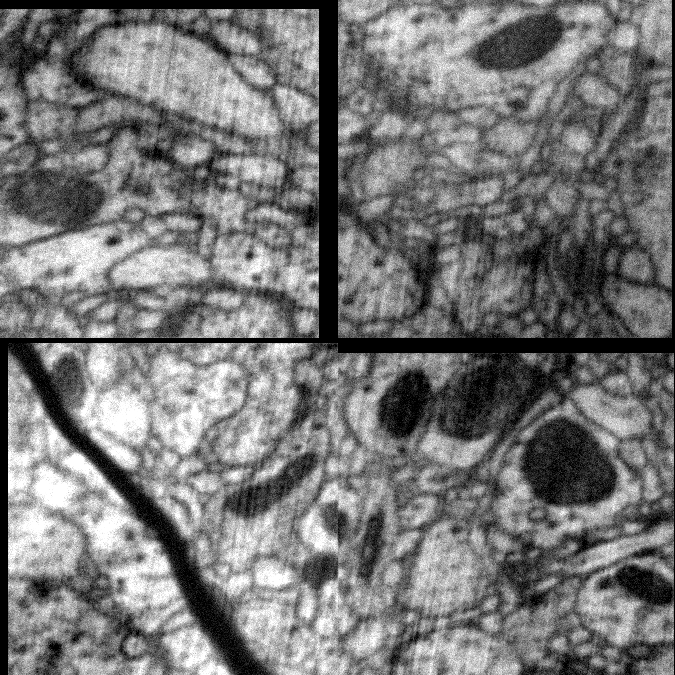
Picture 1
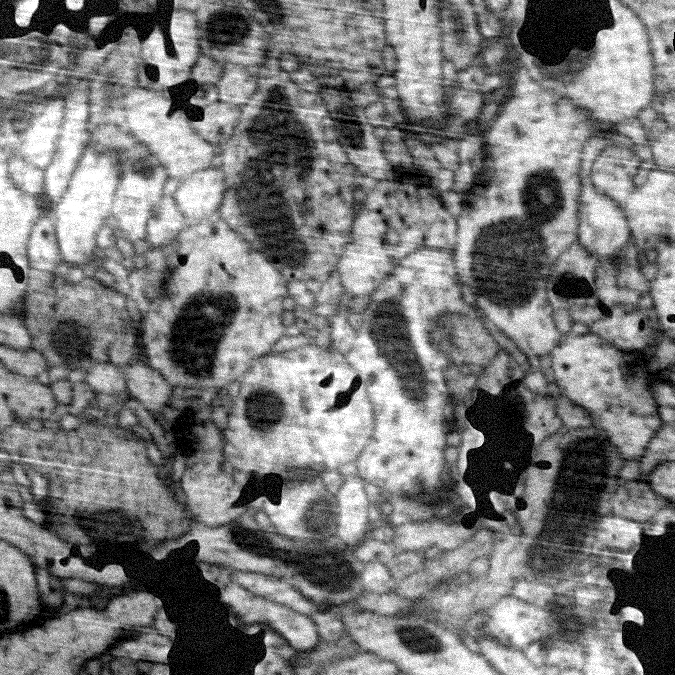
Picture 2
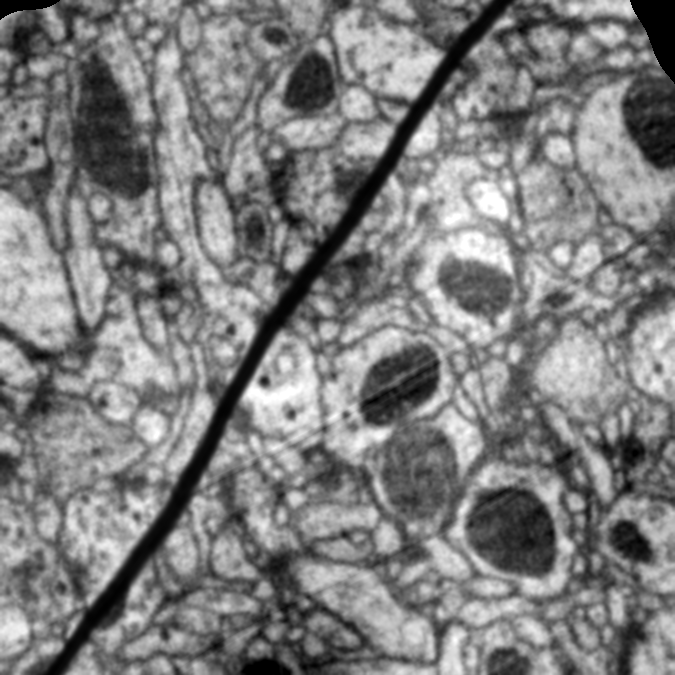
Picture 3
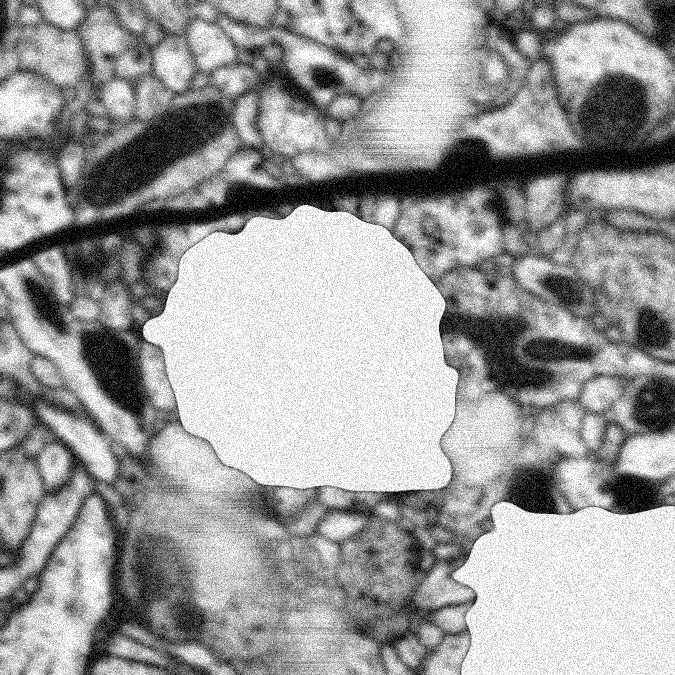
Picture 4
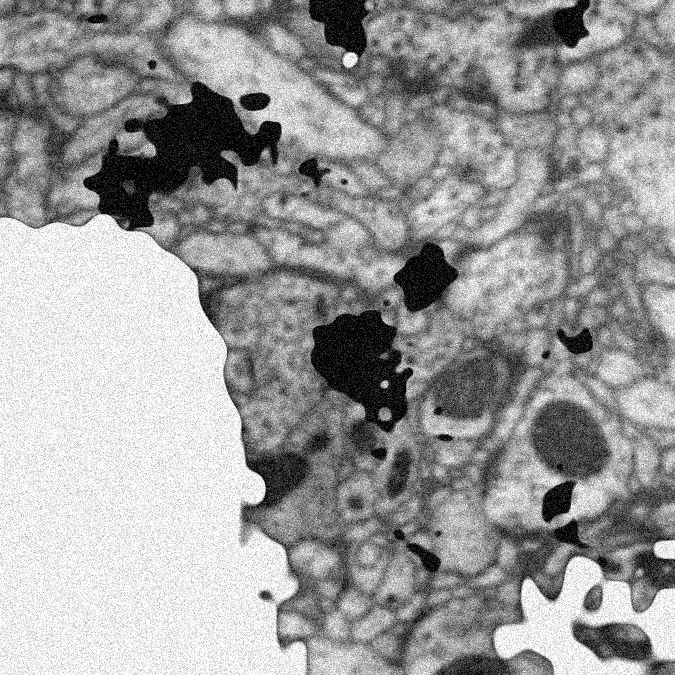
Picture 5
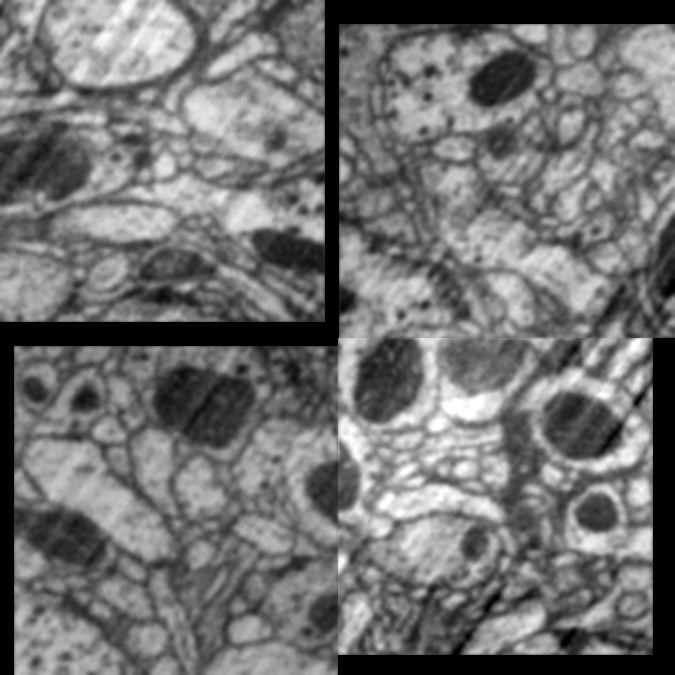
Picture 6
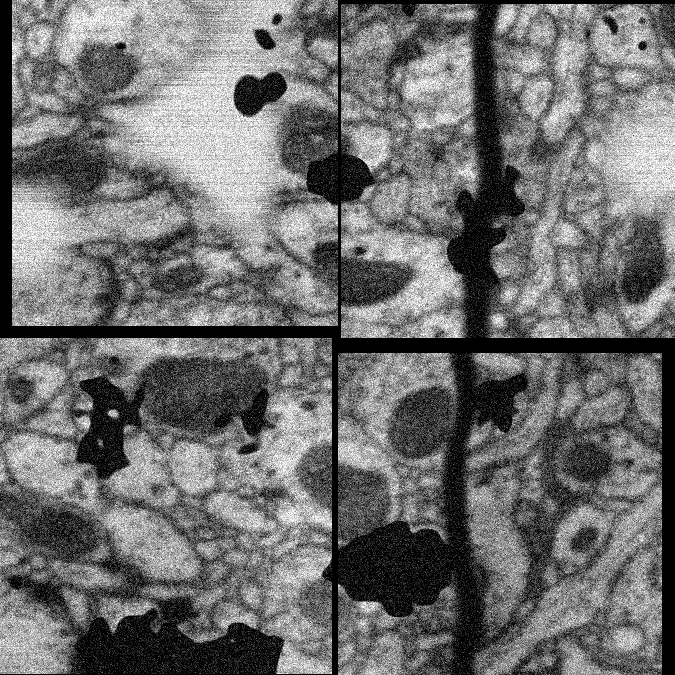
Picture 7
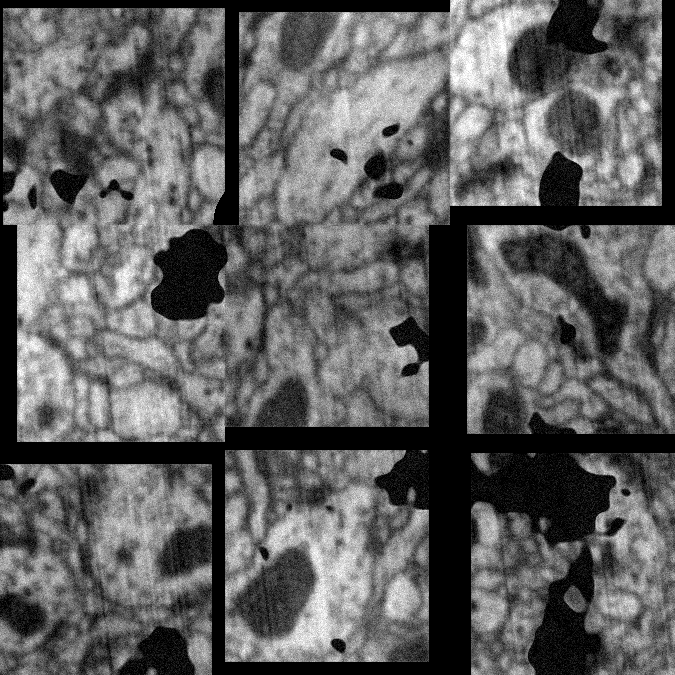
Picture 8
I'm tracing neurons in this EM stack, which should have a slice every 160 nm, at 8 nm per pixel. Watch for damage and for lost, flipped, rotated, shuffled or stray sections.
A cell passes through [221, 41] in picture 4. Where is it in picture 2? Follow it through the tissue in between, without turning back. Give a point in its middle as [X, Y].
[671, 444]

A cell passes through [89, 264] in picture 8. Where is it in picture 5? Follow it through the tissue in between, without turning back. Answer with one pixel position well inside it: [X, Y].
[287, 625]

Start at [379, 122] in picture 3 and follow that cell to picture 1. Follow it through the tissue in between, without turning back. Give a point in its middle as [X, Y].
[122, 411]

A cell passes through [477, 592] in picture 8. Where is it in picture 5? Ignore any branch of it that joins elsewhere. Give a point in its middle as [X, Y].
[618, 369]

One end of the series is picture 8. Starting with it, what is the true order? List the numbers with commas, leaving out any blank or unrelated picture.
8, 5, 1, 3, 6, 7, 2, 4

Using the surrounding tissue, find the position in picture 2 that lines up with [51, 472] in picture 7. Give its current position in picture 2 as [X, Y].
[169, 66]

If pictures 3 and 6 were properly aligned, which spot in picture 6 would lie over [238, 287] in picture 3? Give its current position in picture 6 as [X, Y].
[222, 230]

